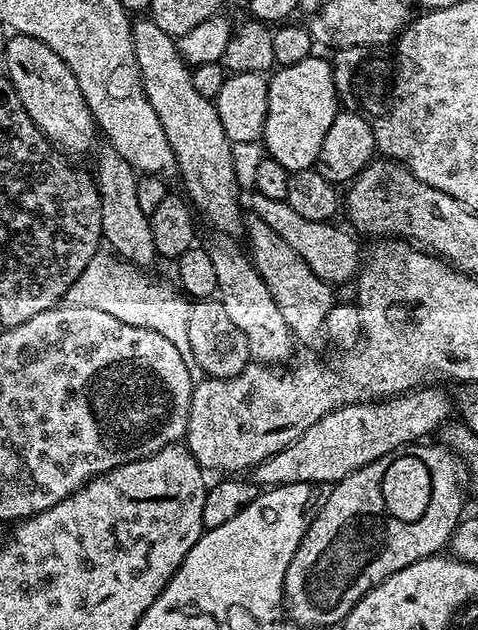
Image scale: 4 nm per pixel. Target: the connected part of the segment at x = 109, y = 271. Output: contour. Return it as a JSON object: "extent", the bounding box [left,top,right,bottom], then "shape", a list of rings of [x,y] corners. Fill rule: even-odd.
{"extent":[66,254,205,385],"shape":[[[97,254],[85,266],[85,270],[73,282],[68,290],[66,303],[77,306],[93,306],[93,310],[105,310],[105,314],[113,314],[113,318],[121,318],[121,322],[129,322],[129,326],[141,326],[145,330],[153,330],[161,334],[161,338],[169,338],[173,346],[177,346],[185,367],[189,369],[192,385],[197,385],[205,378],[201,366],[197,366],[197,358],[193,358],[193,350],[189,350],[189,310],[191,304],[188,297],[174,283],[166,284],[163,280],[150,280],[146,271],[134,264],[127,263],[114,255]]]}

